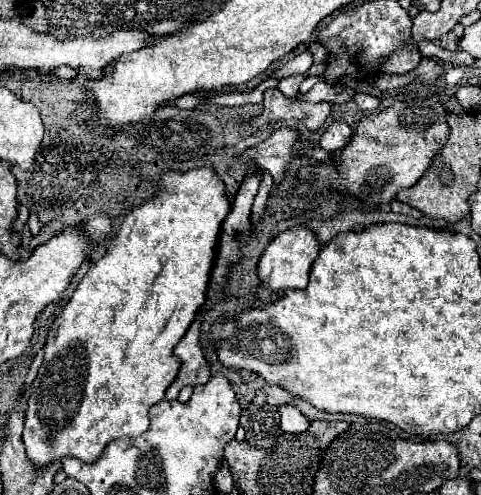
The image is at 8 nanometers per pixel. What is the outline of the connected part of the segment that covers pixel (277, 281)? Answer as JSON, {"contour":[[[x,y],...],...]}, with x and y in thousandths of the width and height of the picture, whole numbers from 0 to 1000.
{"contour":[[[615,455],[607,463],[595,463],[582,475],[574,475],[545,511],[536,527],[536,560],[549,568],[553,580],[561,580],[574,592],[586,592],[595,584],[632,584],[640,576],[640,556],[653,523],[661,519],[665,499],[669,495],[644,459]]]}

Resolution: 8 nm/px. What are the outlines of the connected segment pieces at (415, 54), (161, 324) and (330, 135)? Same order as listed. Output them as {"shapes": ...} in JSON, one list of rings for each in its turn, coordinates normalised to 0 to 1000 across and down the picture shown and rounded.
{"shapes":[[[[844,95],[823,103],[802,127],[798,127],[798,147],[844,147],[857,143],[873,123],[873,103],[869,95],[861,95],[857,103],[848,103]]],[[[420,337],[420,341],[399,341],[387,349],[345,349],[337,358],[337,386],[320,402],[308,402],[304,410],[279,418],[262,434],[258,451],[249,455],[249,467],[241,471],[241,479],[233,483],[233,491],[220,507],[220,515],[183,543],[175,564],[162,572],[158,588],[150,592],[141,616],[112,644],[112,653],[100,669],[100,685],[96,685],[96,701],[91,701],[91,733],[79,745],[75,766],[67,770],[67,778],[58,786],[58,810],[54,810],[58,826],[54,826],[54,842],[50,842],[50,875],[46,875],[46,891],[54,899],[54,919],[62,931],[71,931],[71,943],[91,947],[112,931],[129,931],[133,923],[162,923],[175,935],[195,935],[212,919],[212,911],[220,907],[225,895],[233,895],[241,887],[258,887],[258,883],[291,883],[308,867],[312,818],[341,806],[341,794],[345,794],[349,778],[362,770],[370,741],[374,741],[374,729],[362,721],[358,705],[383,681],[383,673],[395,661],[395,653],[403,648],[412,624],[428,608],[424,592],[428,592],[428,576],[437,564],[437,547],[441,547],[449,479],[453,479],[457,455],[474,430],[478,430],[478,406],[466,394],[466,370],[445,354],[441,337]]],[[[690,248],[674,265],[674,273],[665,281],[665,297],[694,309],[694,305],[715,301],[719,289],[728,285],[728,277],[732,277],[732,265],[728,265],[728,257],[719,248]]]]}

